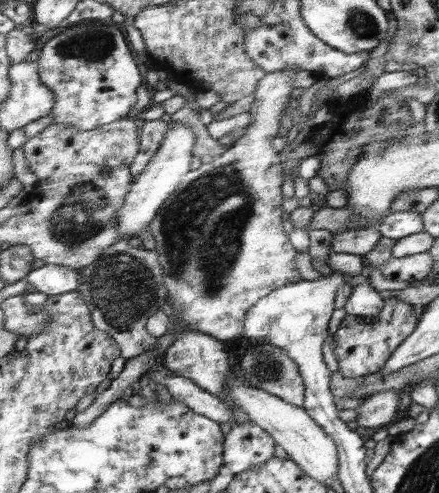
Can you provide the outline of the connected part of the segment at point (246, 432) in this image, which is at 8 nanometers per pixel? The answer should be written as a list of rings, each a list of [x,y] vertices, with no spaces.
[[[253,422],[233,423],[224,437],[224,464],[237,474],[275,456],[275,441]]]

